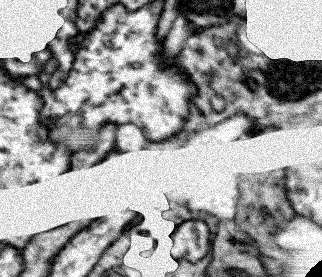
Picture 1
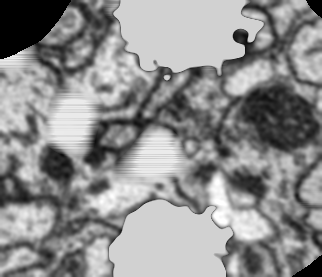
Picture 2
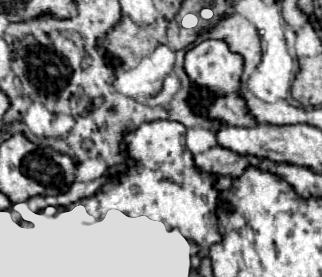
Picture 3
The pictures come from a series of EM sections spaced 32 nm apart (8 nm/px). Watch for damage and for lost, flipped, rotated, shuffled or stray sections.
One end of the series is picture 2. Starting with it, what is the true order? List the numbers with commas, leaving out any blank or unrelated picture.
2, 3, 1

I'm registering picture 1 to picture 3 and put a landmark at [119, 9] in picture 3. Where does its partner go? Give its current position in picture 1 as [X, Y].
[294, 211]

